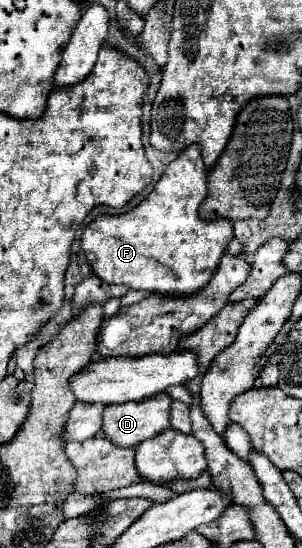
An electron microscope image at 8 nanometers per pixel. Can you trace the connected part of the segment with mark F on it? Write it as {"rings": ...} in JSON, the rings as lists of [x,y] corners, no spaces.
{"rings":[[[197,144],[187,146],[167,166],[161,178],[165,178],[165,194],[153,190],[139,206],[125,214],[95,216],[95,220],[83,230],[81,248],[87,254],[93,272],[109,284],[125,284],[133,290],[151,290],[161,294],[185,296],[193,294],[195,290],[201,290],[211,280],[215,266],[223,256],[223,246],[227,246],[227,242],[233,238],[233,222],[229,222],[229,218],[205,222],[199,217],[197,208],[207,194],[207,171],[201,158],[201,148]]]}

